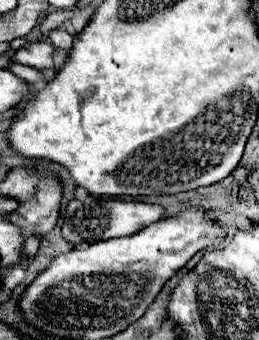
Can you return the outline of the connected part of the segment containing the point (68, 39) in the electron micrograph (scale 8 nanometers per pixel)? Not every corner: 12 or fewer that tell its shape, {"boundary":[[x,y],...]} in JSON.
{"boundary":[[61,29],[51,31],[49,41],[67,61],[73,37]]}

